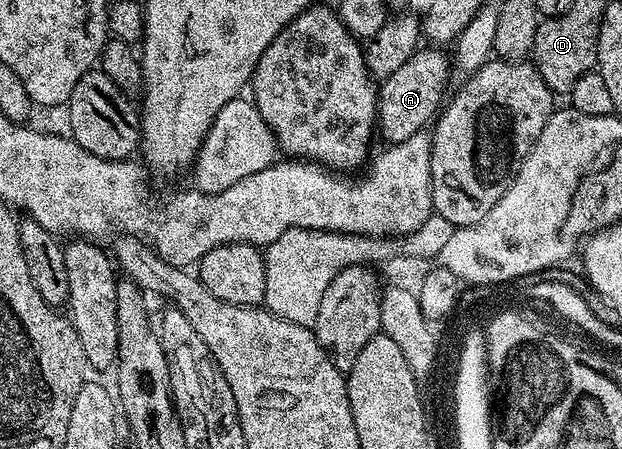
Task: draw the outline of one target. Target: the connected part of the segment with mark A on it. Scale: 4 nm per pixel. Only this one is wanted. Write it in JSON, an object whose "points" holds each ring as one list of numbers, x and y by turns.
{"points":[[425,47,417,48,415,53,410,55,410,59,406,59,406,63,402,63,402,67,398,67,398,71,394,71,394,75,390,75,385,79,385,81,379,86,378,89,378,100,376,103,376,112,378,114,378,133,379,136,382,138,385,137,385,142,388,143,395,143,397,141,405,141,406,139,410,139,410,135,414,135,415,133,421,132,425,128,424,125,427,123,428,120,431,122,433,118,437,116,441,112,442,106,445,104,446,96,444,97,444,88,448,85,448,76,453,76,454,73,454,65,453,62,450,60,449,54,448,57,443,48,440,47,427,47,428,49,424,49]]}

